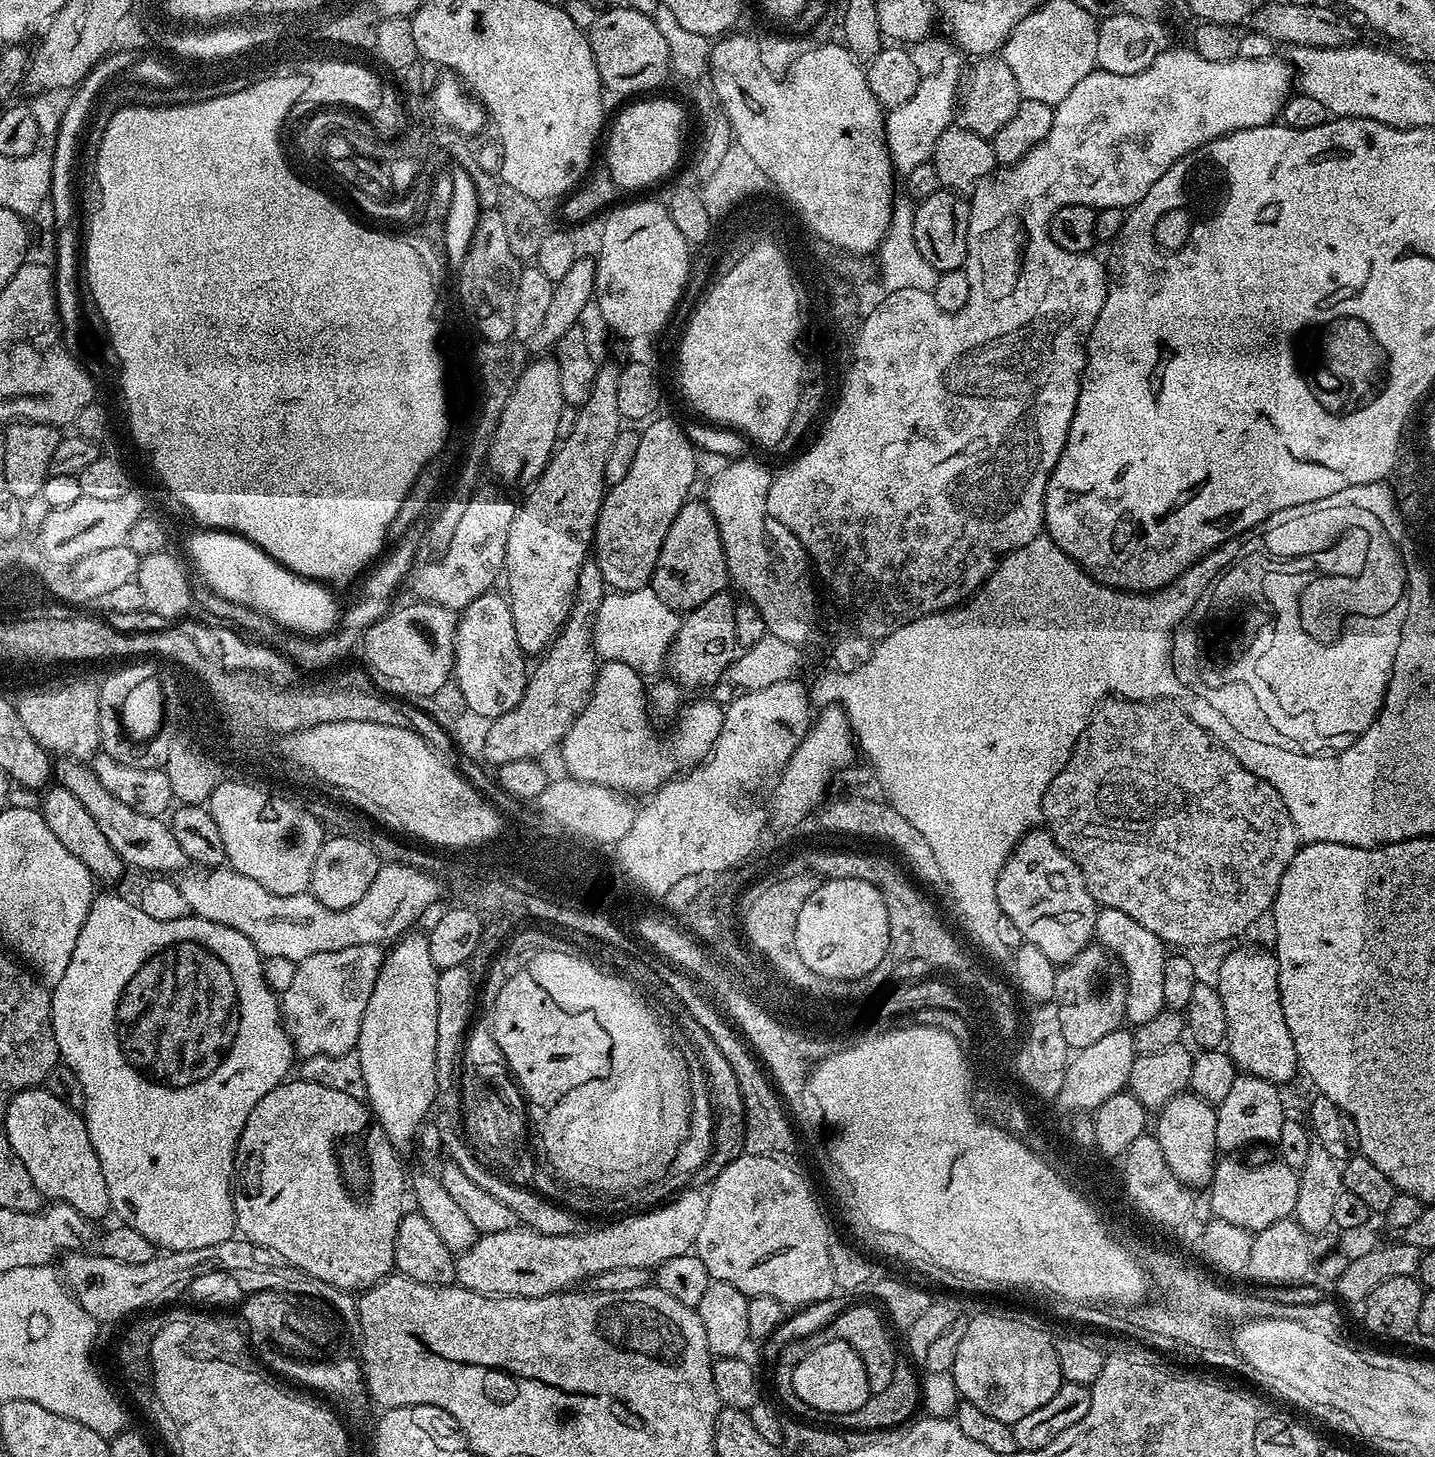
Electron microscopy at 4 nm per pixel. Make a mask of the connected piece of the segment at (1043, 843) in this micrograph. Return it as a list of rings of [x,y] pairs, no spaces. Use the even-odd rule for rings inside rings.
[[[1043,827],[1027,832],[1014,846],[998,874],[998,906],[1022,930],[1024,943],[1038,946],[1057,966],[1069,964],[1096,935],[1098,905],[1079,866],[1054,842]]]

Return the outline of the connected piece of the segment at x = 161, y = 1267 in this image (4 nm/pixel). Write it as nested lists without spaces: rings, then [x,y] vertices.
[[[77,1250],[67,1253],[66,1259],[72,1268],[62,1272],[62,1279],[69,1292],[97,1322],[112,1322],[148,1305],[156,1306],[172,1302],[177,1292],[183,1293],[191,1282],[193,1273],[188,1272],[189,1253],[169,1251],[157,1254],[150,1262],[127,1264],[115,1258],[99,1254],[87,1256],[87,1251]]]

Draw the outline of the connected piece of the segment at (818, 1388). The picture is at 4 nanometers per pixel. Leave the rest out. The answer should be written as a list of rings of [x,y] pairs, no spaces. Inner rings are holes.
[[[841,1340],[826,1342],[802,1358],[802,1362],[794,1366],[792,1389],[807,1405],[828,1414],[850,1414],[865,1405],[870,1395],[862,1358],[854,1346]]]

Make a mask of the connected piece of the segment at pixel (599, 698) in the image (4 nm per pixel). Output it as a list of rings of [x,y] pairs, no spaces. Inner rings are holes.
[[[606,660],[597,667],[592,696],[558,745],[568,771],[565,773],[571,779],[601,784],[625,794],[651,794],[681,770],[696,767],[712,751],[722,730],[724,708],[711,698],[696,700],[689,708],[681,707],[672,737],[659,740],[648,721],[650,696],[644,680],[626,662]]]

